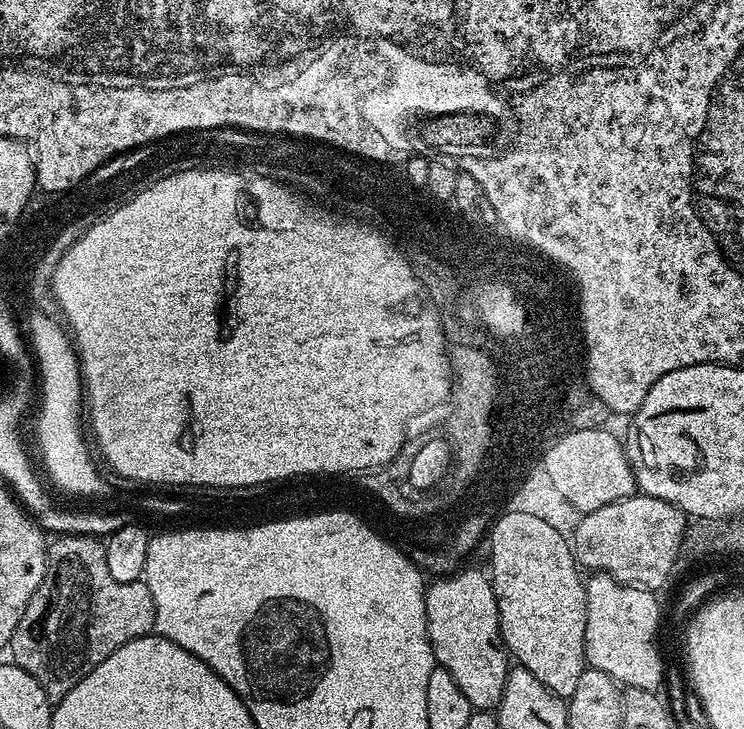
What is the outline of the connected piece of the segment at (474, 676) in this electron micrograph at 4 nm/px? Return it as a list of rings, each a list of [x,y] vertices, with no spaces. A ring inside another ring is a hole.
[[[471,566],[461,567],[443,578],[433,584],[431,581],[424,593],[428,640],[437,665],[458,682],[458,690],[466,694],[473,709],[495,709],[506,686],[510,656],[500,634],[500,611],[492,581],[481,569]]]

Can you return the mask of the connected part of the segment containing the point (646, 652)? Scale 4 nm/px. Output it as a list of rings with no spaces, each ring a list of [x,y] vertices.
[[[593,573],[590,578],[585,583],[585,663],[606,672],[625,687],[659,691],[664,678],[664,662],[655,644],[660,626],[660,606],[655,598],[657,595],[649,589],[618,583],[608,573]]]

